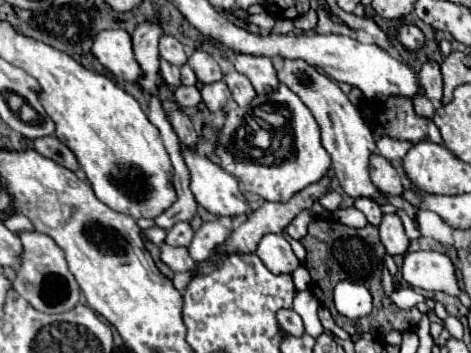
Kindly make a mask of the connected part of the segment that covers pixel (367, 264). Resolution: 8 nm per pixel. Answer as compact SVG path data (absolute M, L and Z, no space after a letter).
M313 220L313 224L309 224L309 234L301 240L301 244L307 248L307 252L311 250L311 254L307 256L307 270L311 274L311 294L325 306L331 310L337 326L341 326L343 330L347 330L349 334L361 334L361 330L353 328L353 320L341 316L335 312L335 306L333 306L333 288L337 282L341 280L351 280L351 282L359 282L359 284L365 284L365 288L369 292L373 292L373 314L371 314L371 322L373 326L377 326L379 330L385 328L389 324L389 320L399 314L403 316L403 320L407 320L411 326L415 326L421 318L419 310L413 308L409 312L401 312L393 300L385 294L383 290L383 284L381 284L381 264L377 266L377 260L381 260L375 250L373 250L373 244L371 242L379 242L377 238L377 226L371 226L367 224L365 228L347 228L345 224L341 222L333 222L333 220Z

